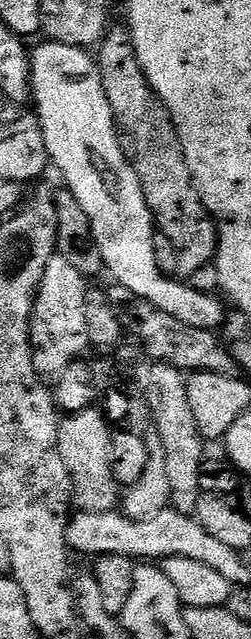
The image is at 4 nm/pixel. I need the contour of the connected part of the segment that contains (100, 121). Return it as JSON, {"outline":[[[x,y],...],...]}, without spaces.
{"outline":[[[45,41],[45,46],[40,46],[37,50],[33,49],[30,54],[30,61],[32,64],[32,93],[31,97],[36,98],[36,107],[34,113],[40,119],[40,127],[46,136],[46,148],[48,149],[48,157],[53,167],[57,166],[60,169],[60,174],[64,177],[63,185],[70,191],[72,195],[78,200],[78,204],[82,204],[82,208],[86,208],[86,216],[90,216],[90,224],[94,228],[94,236],[98,240],[98,248],[102,248],[102,256],[104,257],[104,265],[107,273],[113,274],[116,277],[115,281],[121,286],[130,288],[130,292],[134,292],[134,296],[142,296],[142,300],[150,300],[150,304],[154,304],[154,308],[158,308],[162,312],[167,312],[168,315],[174,316],[174,320],[182,320],[182,324],[190,324],[190,328],[202,328],[203,330],[219,331],[224,325],[226,317],[226,309],[219,301],[221,300],[215,294],[203,294],[193,288],[191,284],[184,286],[180,282],[175,282],[175,277],[163,274],[158,268],[158,260],[156,259],[156,236],[157,231],[154,229],[154,219],[150,208],[146,204],[146,196],[142,196],[142,188],[138,176],[134,172],[134,168],[126,160],[126,156],[120,147],[120,141],[116,135],[116,125],[112,119],[112,109],[106,100],[106,92],[102,88],[102,76],[100,75],[100,68],[95,57],[92,58],[87,49],[79,46],[67,46],[64,43],[54,41]]]}

